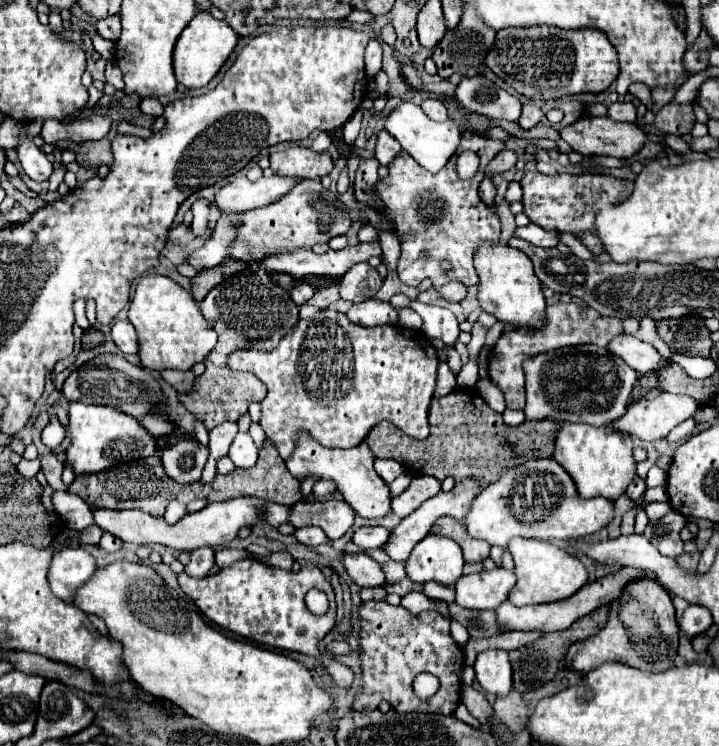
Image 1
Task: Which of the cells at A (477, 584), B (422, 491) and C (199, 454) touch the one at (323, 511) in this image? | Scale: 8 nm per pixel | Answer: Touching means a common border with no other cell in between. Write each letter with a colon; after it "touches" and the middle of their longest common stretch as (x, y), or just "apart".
A: apart
B: apart
C: apart

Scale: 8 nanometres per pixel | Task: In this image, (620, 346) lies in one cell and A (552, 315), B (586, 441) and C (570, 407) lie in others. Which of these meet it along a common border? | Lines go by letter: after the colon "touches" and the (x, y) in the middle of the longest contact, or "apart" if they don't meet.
A: touches (614, 337)
B: apart
C: touches (622, 360)

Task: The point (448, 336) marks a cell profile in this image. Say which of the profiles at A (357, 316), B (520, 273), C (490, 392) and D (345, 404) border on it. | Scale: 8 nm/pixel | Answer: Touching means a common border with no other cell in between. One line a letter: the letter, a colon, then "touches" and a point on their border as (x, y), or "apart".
A: touches (393, 305)
B: apart
C: apart
D: touches (425, 334)

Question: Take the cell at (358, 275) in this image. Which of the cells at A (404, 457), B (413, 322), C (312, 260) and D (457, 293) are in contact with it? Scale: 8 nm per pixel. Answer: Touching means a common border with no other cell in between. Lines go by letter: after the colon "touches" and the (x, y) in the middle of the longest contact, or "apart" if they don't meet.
A: apart
B: apart
C: touches (351, 267)
D: apart

